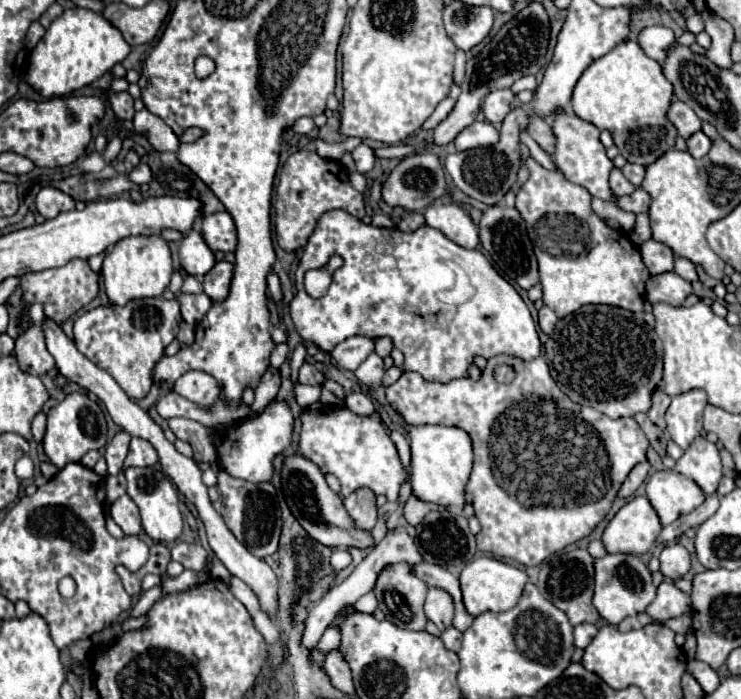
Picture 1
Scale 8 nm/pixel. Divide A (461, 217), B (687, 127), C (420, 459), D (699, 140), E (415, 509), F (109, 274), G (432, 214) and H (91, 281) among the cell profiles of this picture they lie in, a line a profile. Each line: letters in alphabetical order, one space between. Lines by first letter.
A G
B
C
D
E
F
H

